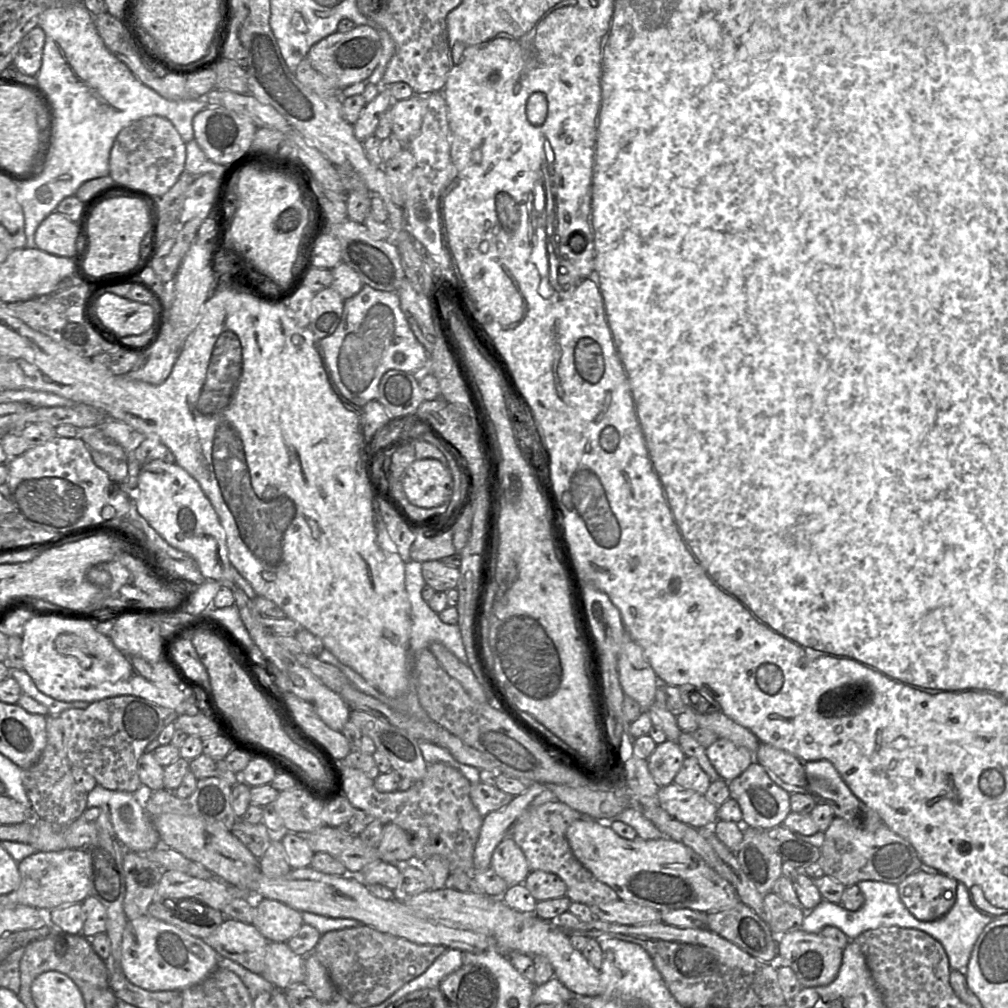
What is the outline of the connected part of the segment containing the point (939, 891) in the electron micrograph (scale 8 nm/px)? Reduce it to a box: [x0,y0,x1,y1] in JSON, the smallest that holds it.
[897,868,958,921]

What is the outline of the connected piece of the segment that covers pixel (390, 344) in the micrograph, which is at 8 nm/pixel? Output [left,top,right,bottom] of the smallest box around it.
[319,285,428,407]

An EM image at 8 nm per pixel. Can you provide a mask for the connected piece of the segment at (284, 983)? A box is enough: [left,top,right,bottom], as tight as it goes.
[261,942,305,990]

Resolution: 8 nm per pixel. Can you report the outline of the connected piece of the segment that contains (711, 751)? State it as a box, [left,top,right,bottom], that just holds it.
[705,738,755,782]

